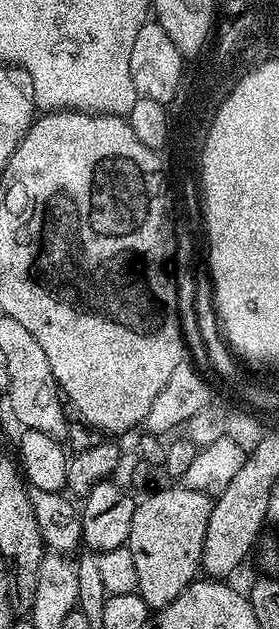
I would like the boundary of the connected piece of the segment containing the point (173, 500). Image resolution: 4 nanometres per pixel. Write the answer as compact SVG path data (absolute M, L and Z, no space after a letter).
M182 486L163 488L152 496L147 496L136 503L133 510L133 526L129 530L126 551L131 551L131 564L135 567L135 580L139 597L147 603L148 609L158 610L173 602L181 590L185 590L201 572L201 554L205 542L205 526L209 526L212 497L197 490Z

